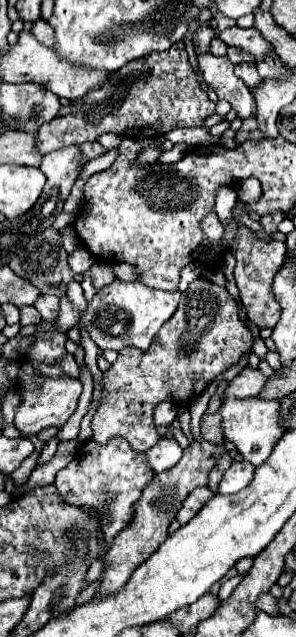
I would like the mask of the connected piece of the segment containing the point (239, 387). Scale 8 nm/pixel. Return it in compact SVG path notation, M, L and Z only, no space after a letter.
M244 367L240 375L236 375L232 381L230 381L230 387L224 391L224 395L232 395L232 397L256 397L264 383L268 379L258 371L258 369L252 369L252 367Z

